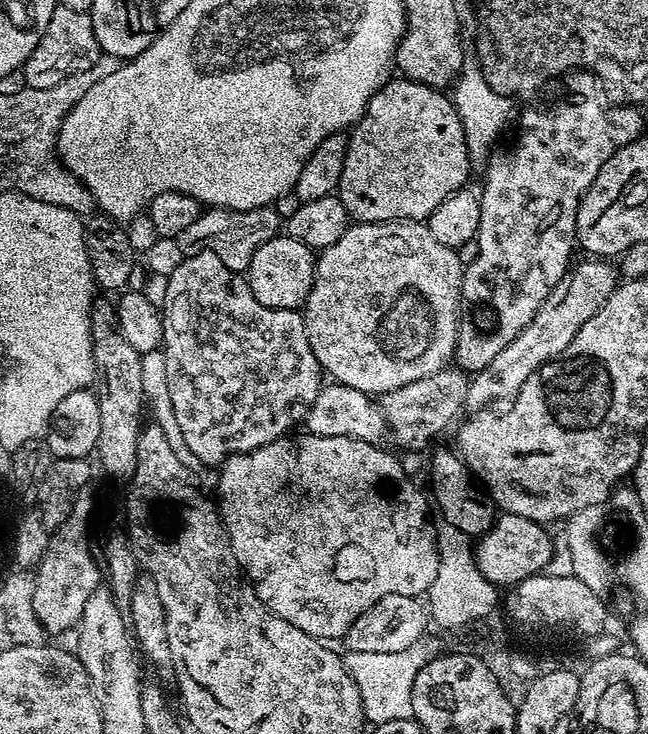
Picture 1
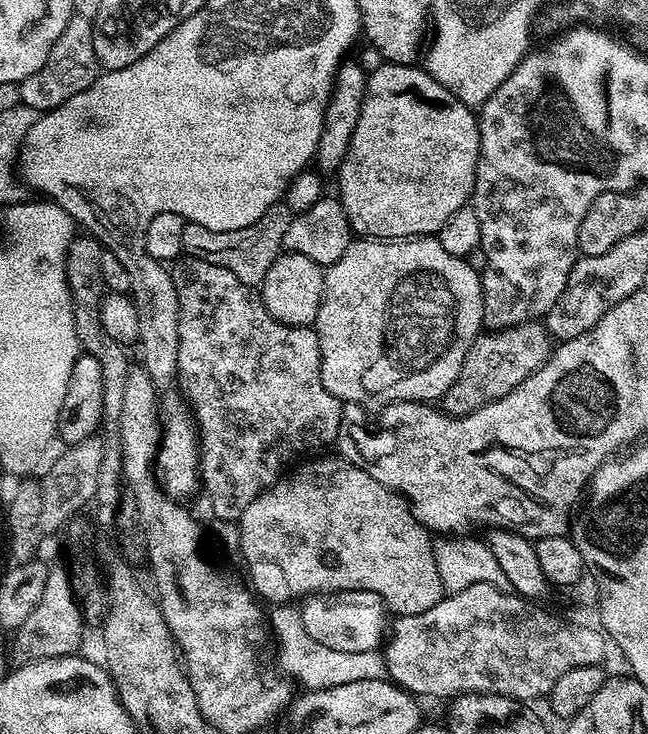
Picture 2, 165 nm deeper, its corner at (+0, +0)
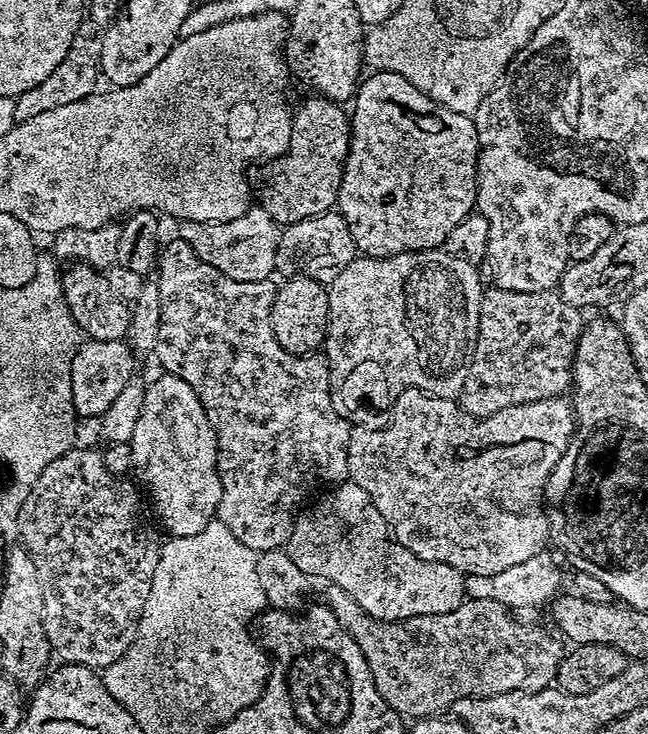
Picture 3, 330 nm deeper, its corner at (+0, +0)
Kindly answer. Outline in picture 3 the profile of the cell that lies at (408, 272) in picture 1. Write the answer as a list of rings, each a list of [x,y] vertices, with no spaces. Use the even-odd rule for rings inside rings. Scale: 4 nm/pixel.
[[[443,250],[397,256],[360,254],[327,285],[328,335],[322,348],[332,379],[332,401],[342,418],[356,422],[360,415],[387,413],[398,394],[407,388],[420,388],[434,396],[459,397],[472,365],[480,325],[482,283],[476,272],[473,265]]]

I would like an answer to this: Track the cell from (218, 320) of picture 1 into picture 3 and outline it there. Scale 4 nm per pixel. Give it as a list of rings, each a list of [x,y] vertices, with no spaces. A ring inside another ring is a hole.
[[[192,250],[180,252],[168,264],[168,273],[159,277],[160,301],[162,302],[162,314],[160,315],[160,329],[158,330],[158,342],[156,343],[155,359],[164,363],[163,371],[172,373],[182,378],[183,382],[189,383],[196,391],[209,422],[212,423],[216,432],[217,446],[219,448],[219,474],[223,493],[218,502],[215,519],[226,524],[242,544],[257,554],[266,551],[278,551],[287,545],[290,534],[296,525],[298,513],[309,503],[308,495],[319,484],[335,486],[345,483],[348,475],[348,451],[354,435],[353,425],[346,418],[338,414],[338,410],[332,401],[332,379],[328,369],[328,361],[320,354],[297,354],[287,352],[278,342],[272,325],[272,311],[276,298],[277,285],[271,279],[259,280],[258,282],[238,282],[234,278],[226,278],[222,270],[214,270]]]

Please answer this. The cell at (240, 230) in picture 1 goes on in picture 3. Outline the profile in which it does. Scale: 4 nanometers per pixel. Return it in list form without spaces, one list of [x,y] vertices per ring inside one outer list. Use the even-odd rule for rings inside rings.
[[[250,206],[238,218],[223,220],[217,224],[184,222],[179,227],[185,242],[188,243],[185,245],[188,245],[200,257],[200,260],[214,266],[214,270],[222,270],[226,278],[234,278],[238,282],[258,282],[269,279],[276,272],[276,255],[282,228],[265,208]]]

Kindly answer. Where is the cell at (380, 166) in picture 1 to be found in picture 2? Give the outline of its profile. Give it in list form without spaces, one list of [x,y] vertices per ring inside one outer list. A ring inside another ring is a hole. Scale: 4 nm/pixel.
[[[381,63],[381,68],[371,69],[368,76],[368,85],[364,91],[362,110],[358,114],[358,126],[354,126],[354,134],[350,138],[350,150],[346,150],[346,158],[342,162],[338,173],[340,179],[340,192],[338,199],[340,205],[346,210],[346,218],[350,222],[353,233],[373,240],[406,240],[413,236],[432,236],[439,233],[440,227],[460,208],[471,201],[475,189],[476,167],[480,157],[480,125],[478,116],[473,109],[457,100],[446,86],[442,86],[423,67],[416,68],[412,64]]]

